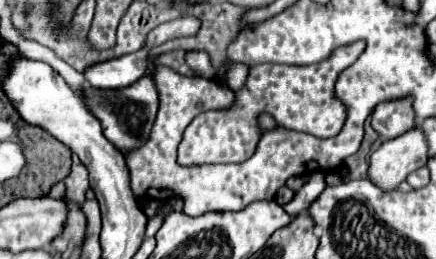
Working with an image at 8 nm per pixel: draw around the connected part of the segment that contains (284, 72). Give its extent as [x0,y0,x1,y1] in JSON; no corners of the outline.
[178,41,366,165]

